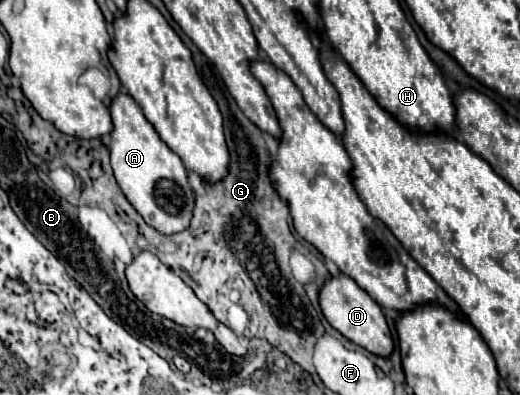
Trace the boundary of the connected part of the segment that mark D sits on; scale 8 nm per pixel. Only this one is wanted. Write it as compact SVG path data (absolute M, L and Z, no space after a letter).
M346 274L330 276L318 292L318 304L322 308L324 318L342 336L346 336L348 340L352 340L354 344L366 348L368 352L372 352L376 356L390 356L392 354L394 340L390 336L390 328L386 324L382 308L364 290L360 290L352 278L348 278Z

